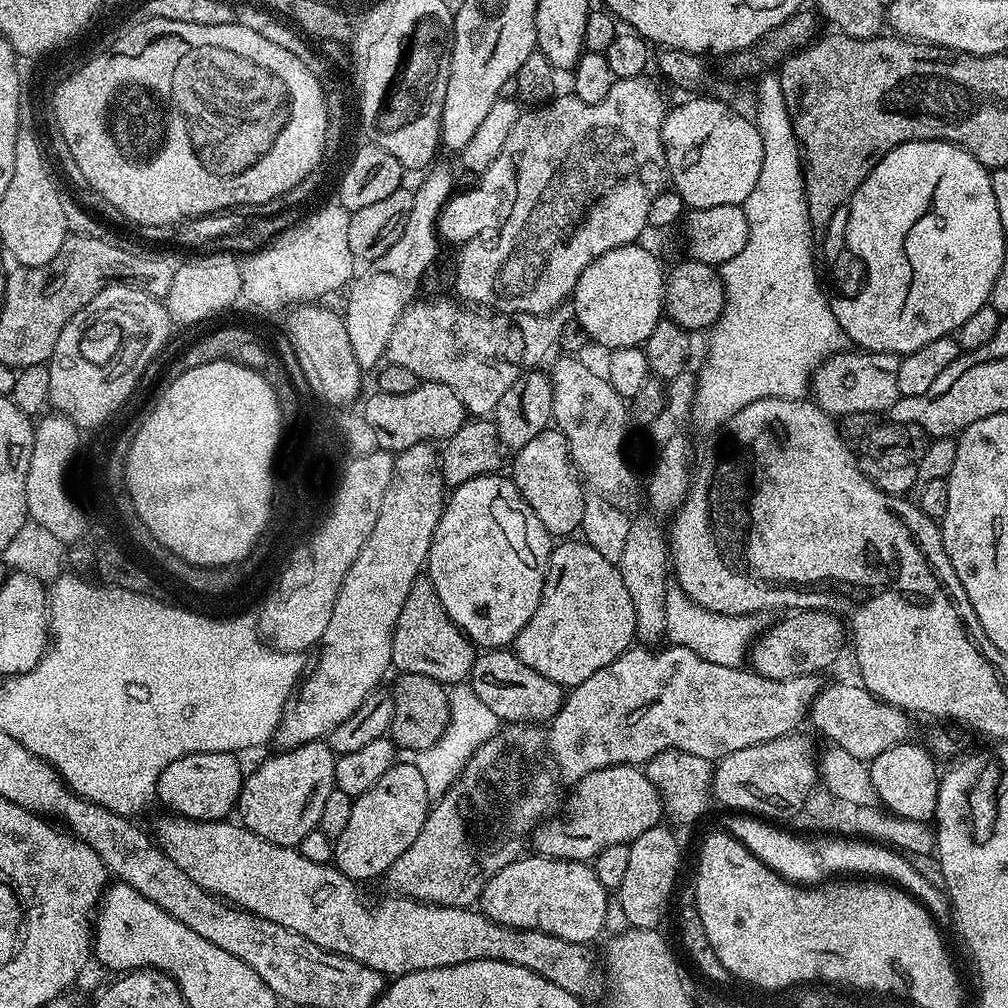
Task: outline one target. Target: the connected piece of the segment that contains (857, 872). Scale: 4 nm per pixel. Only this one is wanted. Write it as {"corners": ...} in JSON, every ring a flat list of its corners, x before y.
{"corners":[[728,814,722,824,723,831,729,832,735,840,742,842,754,858,758,858,770,870,774,870,784,880,791,880,793,884,801,886,820,886,833,878,875,878,880,882,887,882,897,888,904,889,909,896,916,897,933,917,948,916,950,912,950,901,943,891,935,889,926,882,925,878,915,870,913,861,907,855,901,854,896,848,873,843,866,839,851,839,838,835,809,834,810,836,799,836,796,832,787,832,784,828,775,828,775,823,764,818,757,818,752,814]]}

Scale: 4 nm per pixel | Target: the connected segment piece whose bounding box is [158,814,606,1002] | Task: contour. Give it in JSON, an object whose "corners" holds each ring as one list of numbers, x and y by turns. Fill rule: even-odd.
{"corners":[[164,814,160,820,158,844,176,863,178,870,182,870,186,878,202,886,202,890,219,896,229,905,242,908,245,912,252,912,278,926,286,926,286,930,302,934,307,940,313,940,319,948,337,952,339,956,345,956,354,962,362,962,362,966,370,966,370,970,388,978,404,976,418,970,454,966,467,960,501,960,514,966,526,966,526,970,534,970,534,974,546,978,546,982,562,986,562,990,580,997,585,1002,596,999,599,1001,605,995,606,976,598,960,596,965,591,952,593,949,589,945,566,942,566,938,558,938,542,930,505,928,480,910,437,908,435,904,411,900,410,897,399,894,387,894,388,896,382,897,371,908,364,901,363,894,356,889,359,888,357,881,343,876,339,868,332,864,310,862,310,858,303,856,296,848,266,842,239,822,228,823,232,822,227,819,188,820,184,816]]}

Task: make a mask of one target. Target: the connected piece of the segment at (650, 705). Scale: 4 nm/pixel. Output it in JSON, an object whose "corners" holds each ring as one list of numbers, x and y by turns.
{"corners":[[672,644,657,652,651,652,648,646,640,647,644,648,629,648,613,664,602,666,602,670,590,674,586,682,575,685,565,695,558,714,552,717,552,729,549,727,546,732,546,748,551,755,552,752,556,755,559,775,564,775,569,782,615,764,647,765,667,748,686,750,698,754,698,758,719,762,731,752,746,750,746,746,795,733,803,720,805,723,812,699,822,687,819,675,799,676,793,680,762,678,751,670,706,662,706,658,681,644]]}

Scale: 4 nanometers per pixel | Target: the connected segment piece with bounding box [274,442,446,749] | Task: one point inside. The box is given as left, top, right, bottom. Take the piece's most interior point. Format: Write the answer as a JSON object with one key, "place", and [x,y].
{"place":[355,653]}

